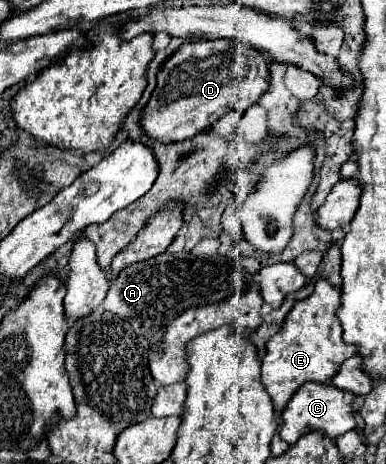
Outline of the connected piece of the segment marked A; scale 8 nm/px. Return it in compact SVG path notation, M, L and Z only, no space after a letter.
M163 252L159 256L153 256L151 260L143 260L143 262L135 262L127 268L123 268L119 272L117 278L111 280L111 288L107 298L103 300L103 308L129 320L133 330L137 332L137 338L147 340L147 352L149 352L149 368L153 378L161 384L175 384L175 382L183 382L187 378L189 372L189 364L187 364L187 342L191 342L193 338L215 330L219 326L225 324L233 324L237 328L237 332L243 334L251 334L255 332L263 318L261 318L261 292L259 292L259 284L255 280L253 274L249 274L245 270L245 266L229 256L195 256L191 252L179 252L179 254L171 254L171 252Z

